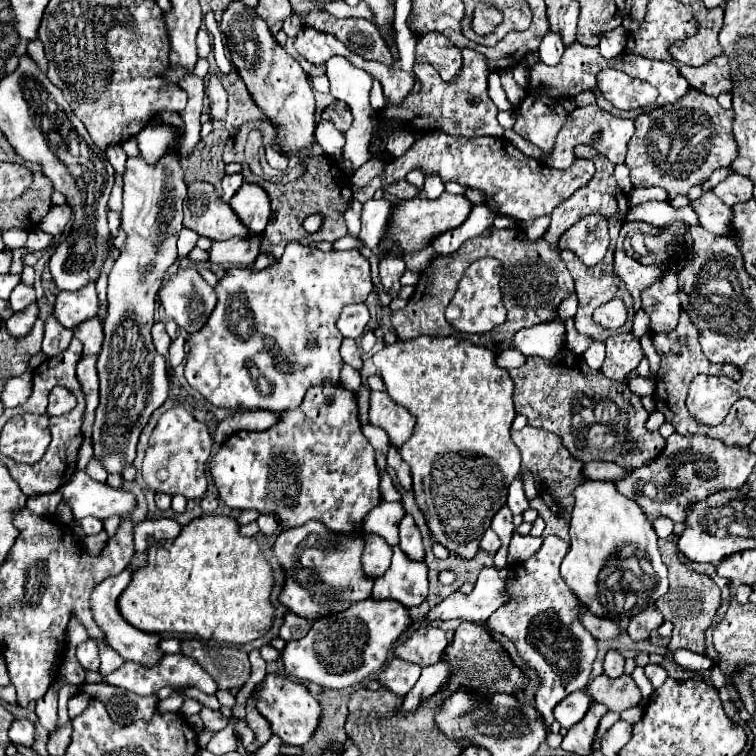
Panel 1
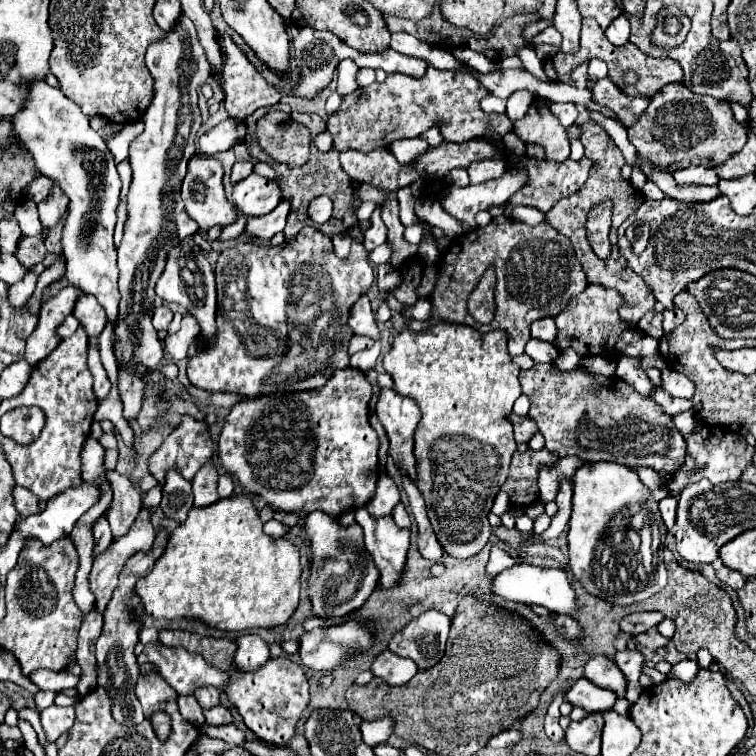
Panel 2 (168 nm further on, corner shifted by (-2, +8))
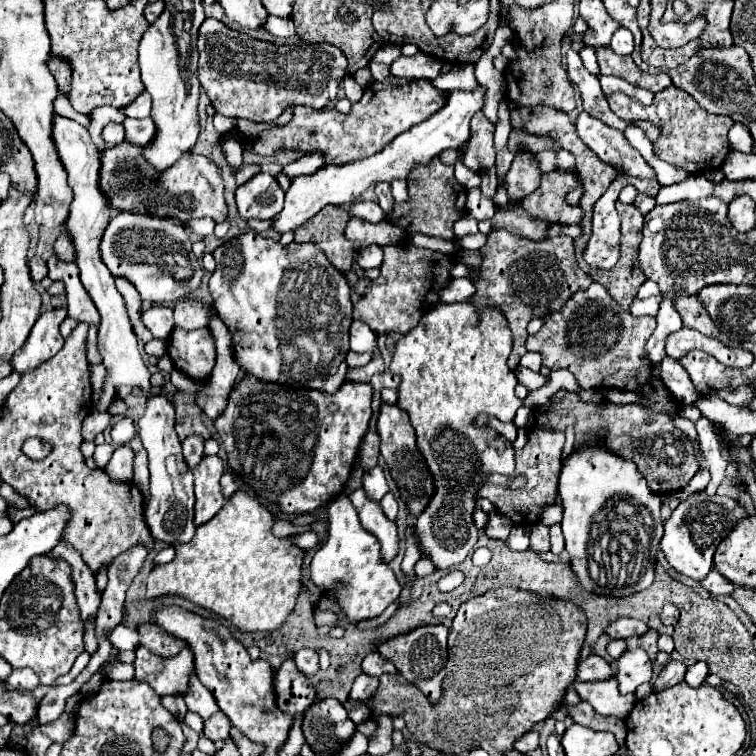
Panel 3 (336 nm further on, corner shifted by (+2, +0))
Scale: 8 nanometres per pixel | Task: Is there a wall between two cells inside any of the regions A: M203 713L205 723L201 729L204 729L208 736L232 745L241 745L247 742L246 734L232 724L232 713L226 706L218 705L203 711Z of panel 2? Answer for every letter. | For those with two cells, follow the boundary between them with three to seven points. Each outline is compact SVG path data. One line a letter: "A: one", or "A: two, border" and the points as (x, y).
A: two, border (204, 723), (210, 725), (231, 724)

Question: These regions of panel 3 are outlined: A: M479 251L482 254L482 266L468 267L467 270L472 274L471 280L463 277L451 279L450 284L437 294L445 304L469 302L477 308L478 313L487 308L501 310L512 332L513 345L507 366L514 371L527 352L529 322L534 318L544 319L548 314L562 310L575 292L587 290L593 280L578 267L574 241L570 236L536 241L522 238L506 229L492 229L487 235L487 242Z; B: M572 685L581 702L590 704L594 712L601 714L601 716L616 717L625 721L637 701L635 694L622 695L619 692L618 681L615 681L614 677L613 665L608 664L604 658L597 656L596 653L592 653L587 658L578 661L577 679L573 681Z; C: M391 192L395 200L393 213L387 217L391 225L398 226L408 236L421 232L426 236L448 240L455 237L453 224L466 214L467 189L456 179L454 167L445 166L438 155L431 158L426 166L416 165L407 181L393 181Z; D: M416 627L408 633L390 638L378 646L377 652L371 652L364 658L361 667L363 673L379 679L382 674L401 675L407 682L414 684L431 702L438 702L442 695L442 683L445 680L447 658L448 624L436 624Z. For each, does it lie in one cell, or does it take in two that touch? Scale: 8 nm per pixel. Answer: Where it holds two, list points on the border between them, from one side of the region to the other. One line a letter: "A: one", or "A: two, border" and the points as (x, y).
A: two, border (471, 280), (475, 290), (468, 301)
B: two, border (613, 677), (601, 681), (582, 681), (577, 679)
C: two, border (407, 181), (407, 200), (395, 205)
D: two, border (376, 652), (385, 657), (397, 669), (399, 674)

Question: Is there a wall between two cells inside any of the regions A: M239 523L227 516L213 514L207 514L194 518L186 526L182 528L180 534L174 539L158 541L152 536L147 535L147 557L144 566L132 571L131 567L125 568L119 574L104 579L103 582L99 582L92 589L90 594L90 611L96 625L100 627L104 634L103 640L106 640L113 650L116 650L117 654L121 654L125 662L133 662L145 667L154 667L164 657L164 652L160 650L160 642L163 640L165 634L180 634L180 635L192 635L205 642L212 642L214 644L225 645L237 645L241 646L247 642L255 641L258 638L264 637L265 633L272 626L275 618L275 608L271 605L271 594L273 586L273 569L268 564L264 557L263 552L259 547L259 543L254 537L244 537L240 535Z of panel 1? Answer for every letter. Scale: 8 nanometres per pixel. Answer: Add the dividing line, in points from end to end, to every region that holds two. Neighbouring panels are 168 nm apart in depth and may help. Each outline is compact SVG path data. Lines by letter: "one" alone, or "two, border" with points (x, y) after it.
A: two, border (133, 571), (129, 582), (116, 600), (117, 610), (135, 627), (149, 633), (162, 635)

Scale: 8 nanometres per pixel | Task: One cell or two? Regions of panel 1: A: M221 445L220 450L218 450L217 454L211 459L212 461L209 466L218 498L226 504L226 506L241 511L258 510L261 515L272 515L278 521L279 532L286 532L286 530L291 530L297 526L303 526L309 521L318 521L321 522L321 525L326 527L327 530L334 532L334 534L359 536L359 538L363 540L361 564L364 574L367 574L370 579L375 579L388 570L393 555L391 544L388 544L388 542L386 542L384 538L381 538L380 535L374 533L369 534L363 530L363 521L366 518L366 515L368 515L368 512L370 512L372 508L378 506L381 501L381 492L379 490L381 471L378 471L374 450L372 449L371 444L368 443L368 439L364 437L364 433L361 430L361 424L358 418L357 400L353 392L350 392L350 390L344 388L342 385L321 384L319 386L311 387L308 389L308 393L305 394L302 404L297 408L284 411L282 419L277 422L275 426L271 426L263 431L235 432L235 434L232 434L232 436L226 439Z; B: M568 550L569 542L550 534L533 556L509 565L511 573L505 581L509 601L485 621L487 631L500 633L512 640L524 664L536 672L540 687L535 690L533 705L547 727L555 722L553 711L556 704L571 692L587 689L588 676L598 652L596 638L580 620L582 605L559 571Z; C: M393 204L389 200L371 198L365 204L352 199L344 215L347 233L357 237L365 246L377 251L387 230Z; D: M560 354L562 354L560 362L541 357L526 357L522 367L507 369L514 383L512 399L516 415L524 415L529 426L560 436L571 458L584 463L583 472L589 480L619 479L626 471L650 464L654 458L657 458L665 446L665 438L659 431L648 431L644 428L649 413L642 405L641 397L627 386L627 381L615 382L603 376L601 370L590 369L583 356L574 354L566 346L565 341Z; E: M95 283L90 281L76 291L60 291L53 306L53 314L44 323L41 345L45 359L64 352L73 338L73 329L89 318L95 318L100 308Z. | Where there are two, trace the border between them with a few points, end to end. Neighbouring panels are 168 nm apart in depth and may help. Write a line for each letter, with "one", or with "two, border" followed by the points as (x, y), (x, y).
A: one
B: one
C: two, border (363, 205), (360, 212), (360, 230), (357, 236)
D: two, border (584, 463), (590, 460), (608, 460), (626, 470)
E: two, border (53, 312), (53, 315), (62, 324), (72, 329)

